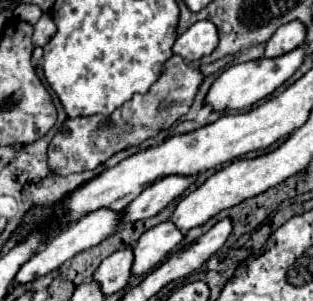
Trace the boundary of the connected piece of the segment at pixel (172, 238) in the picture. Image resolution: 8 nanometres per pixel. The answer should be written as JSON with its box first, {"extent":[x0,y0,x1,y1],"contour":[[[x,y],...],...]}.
{"extent":[132,220,184,276],"contour":[[[166,220],[148,232],[144,232],[134,246],[134,266],[132,274],[142,276],[148,274],[154,266],[158,266],[180,242],[184,240],[184,234],[176,228],[172,220]]]}

